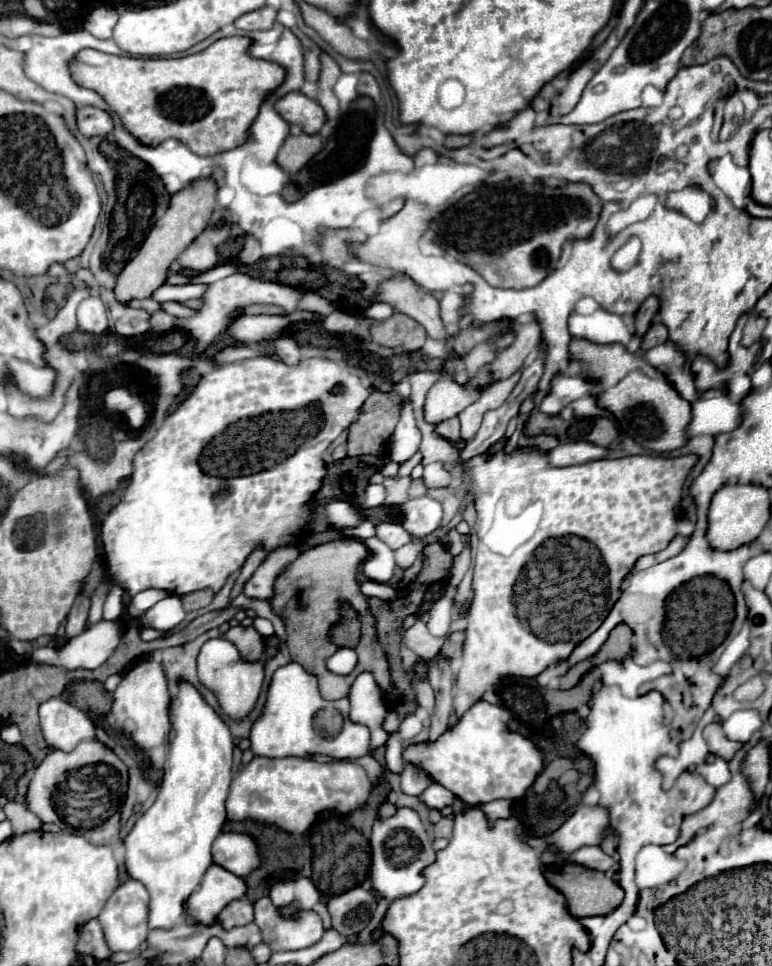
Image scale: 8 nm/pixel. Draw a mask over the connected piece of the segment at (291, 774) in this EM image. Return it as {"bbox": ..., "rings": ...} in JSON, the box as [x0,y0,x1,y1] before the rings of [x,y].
{"bbox":[225,757,373,833],"rings":[[[255,757],[231,781],[225,809],[229,821],[251,819],[263,825],[275,825],[289,833],[305,833],[323,813],[351,813],[353,809],[359,809],[367,801],[371,787],[373,785],[365,769],[357,763],[319,763],[297,757]]]}

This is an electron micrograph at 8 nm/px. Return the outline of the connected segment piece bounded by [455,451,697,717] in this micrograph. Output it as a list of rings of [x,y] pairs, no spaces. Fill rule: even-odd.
[[[499,451],[489,461],[485,455],[477,455],[467,461],[473,479],[471,493],[475,495],[475,531],[479,537],[479,547],[473,567],[475,595],[465,631],[467,639],[463,647],[463,665],[455,679],[457,717],[477,703],[481,695],[499,679],[507,675],[537,677],[549,665],[567,659],[575,645],[589,635],[589,625],[597,627],[605,619],[605,611],[611,611],[607,605],[617,601],[621,581],[633,569],[635,561],[641,555],[665,549],[675,537],[675,513],[679,511],[677,507],[681,501],[683,483],[695,461],[695,455],[683,455],[675,459],[635,455],[623,459],[599,459],[557,469],[551,467],[547,455],[539,451],[517,451],[511,455]],[[575,579],[595,579],[597,589],[599,585],[609,583],[607,603],[605,597],[587,597],[587,583],[585,587],[579,587]],[[549,607],[553,611],[553,635],[543,635],[543,623],[545,631],[551,631],[551,617],[547,615]]]

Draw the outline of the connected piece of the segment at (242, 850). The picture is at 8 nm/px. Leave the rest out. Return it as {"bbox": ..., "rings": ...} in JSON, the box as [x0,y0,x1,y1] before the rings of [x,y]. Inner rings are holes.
{"bbox":[213,833,259,877],"rings":[[[221,833],[213,843],[213,863],[237,877],[247,877],[259,867],[259,851],[249,835]]]}

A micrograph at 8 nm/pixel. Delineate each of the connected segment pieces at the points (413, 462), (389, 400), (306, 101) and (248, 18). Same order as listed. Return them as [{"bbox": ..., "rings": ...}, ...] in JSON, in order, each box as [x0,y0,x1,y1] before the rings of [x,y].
[{"bbox":[395,452,422,479],"rings":[[[418,452],[414,455],[413,458],[409,459],[403,465],[400,466],[400,469],[395,475],[395,479],[399,479],[400,477],[410,476],[413,467],[416,467],[418,463],[422,461],[422,455]]]},{"bbox":[349,391,401,457],"rings":[[[373,391],[367,397],[363,411],[359,411],[359,419],[349,427],[349,457],[381,453],[383,443],[391,437],[399,421],[399,399],[401,395],[397,391]]]},{"bbox":[275,91,325,135],"rings":[[[291,91],[277,99],[275,109],[289,125],[299,127],[307,135],[315,135],[325,123],[325,113],[321,105],[299,91]]]},{"bbox":[235,7,277,31],"rings":[[[261,7],[255,11],[249,11],[247,15],[241,15],[239,19],[235,19],[235,27],[237,29],[245,29],[245,31],[257,31],[257,29],[271,29],[273,21],[275,21],[277,9],[273,7]]]}]

